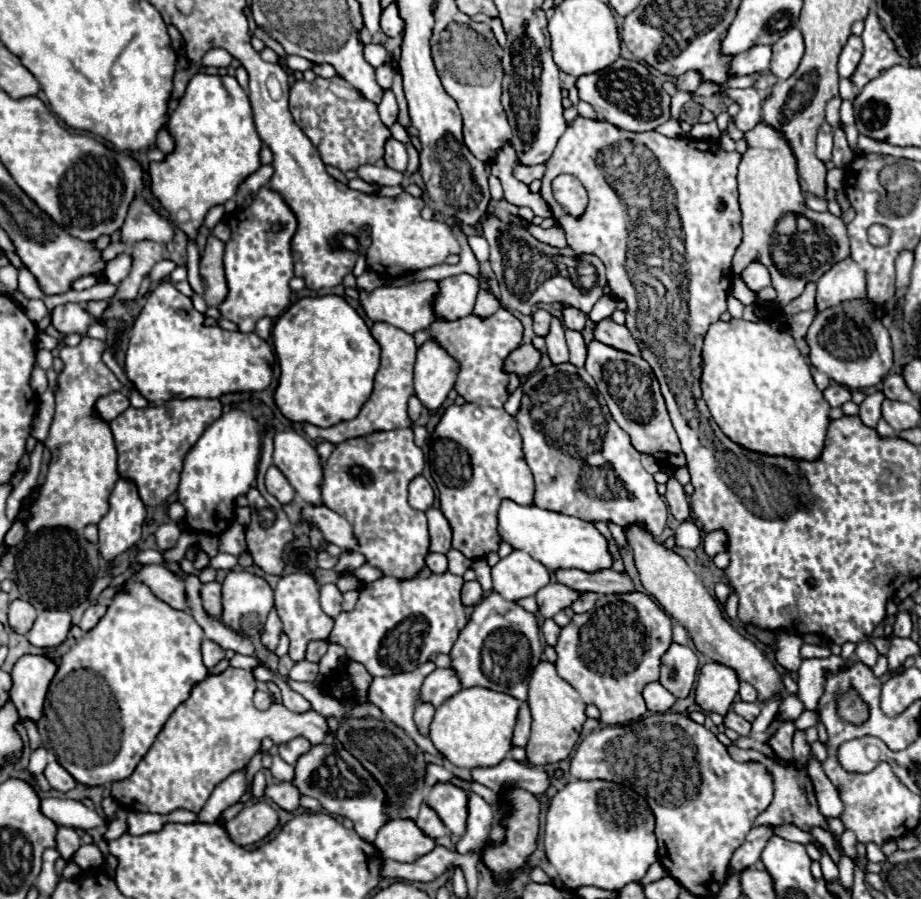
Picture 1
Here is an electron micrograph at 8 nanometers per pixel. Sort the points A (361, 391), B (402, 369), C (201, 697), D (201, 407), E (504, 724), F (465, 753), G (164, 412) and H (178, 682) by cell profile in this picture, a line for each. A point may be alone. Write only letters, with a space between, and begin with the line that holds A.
A
B
C
D G
E F
H

